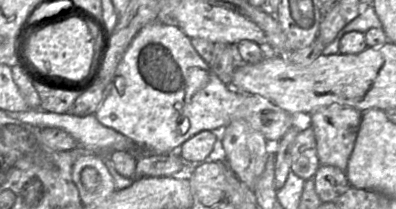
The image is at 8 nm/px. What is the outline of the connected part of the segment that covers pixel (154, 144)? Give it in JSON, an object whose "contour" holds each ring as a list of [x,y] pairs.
{"contour":[[[157,20],[144,26],[131,41],[112,81],[104,90],[95,117],[105,127],[131,139],[141,152],[155,154],[176,153],[195,134],[226,127],[234,120],[246,121],[253,129],[261,132],[269,143],[278,143],[294,124],[291,114],[268,99],[249,92],[239,92],[232,86],[225,85],[193,48],[191,39],[177,24],[164,24]]]}

